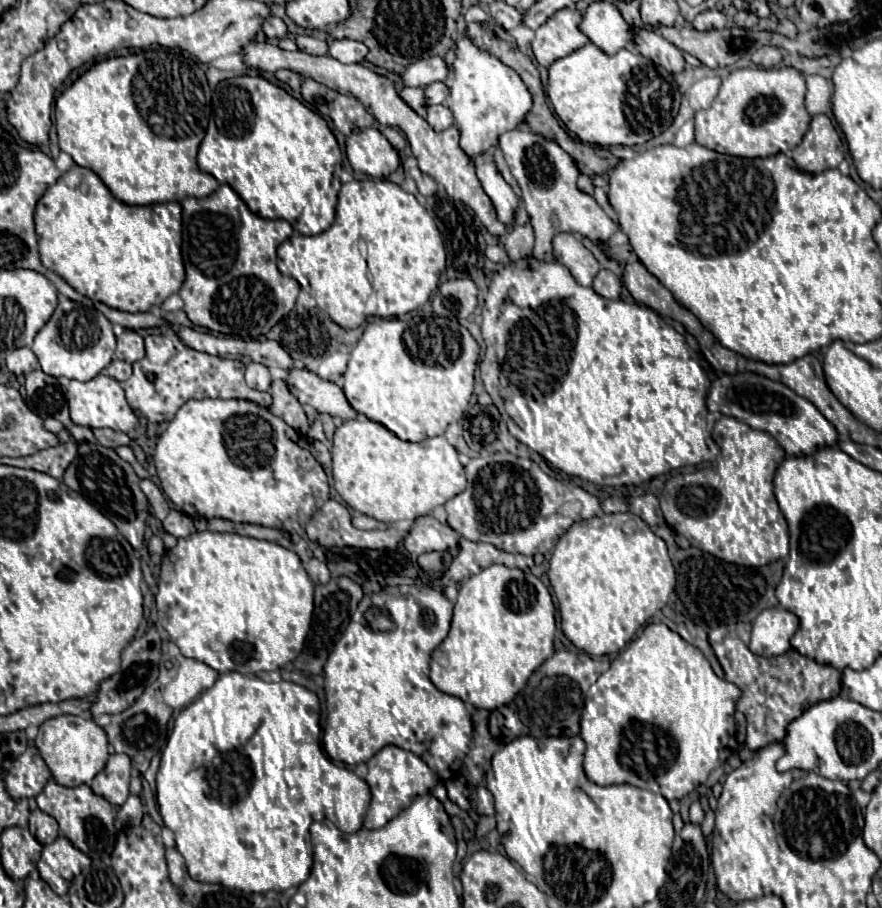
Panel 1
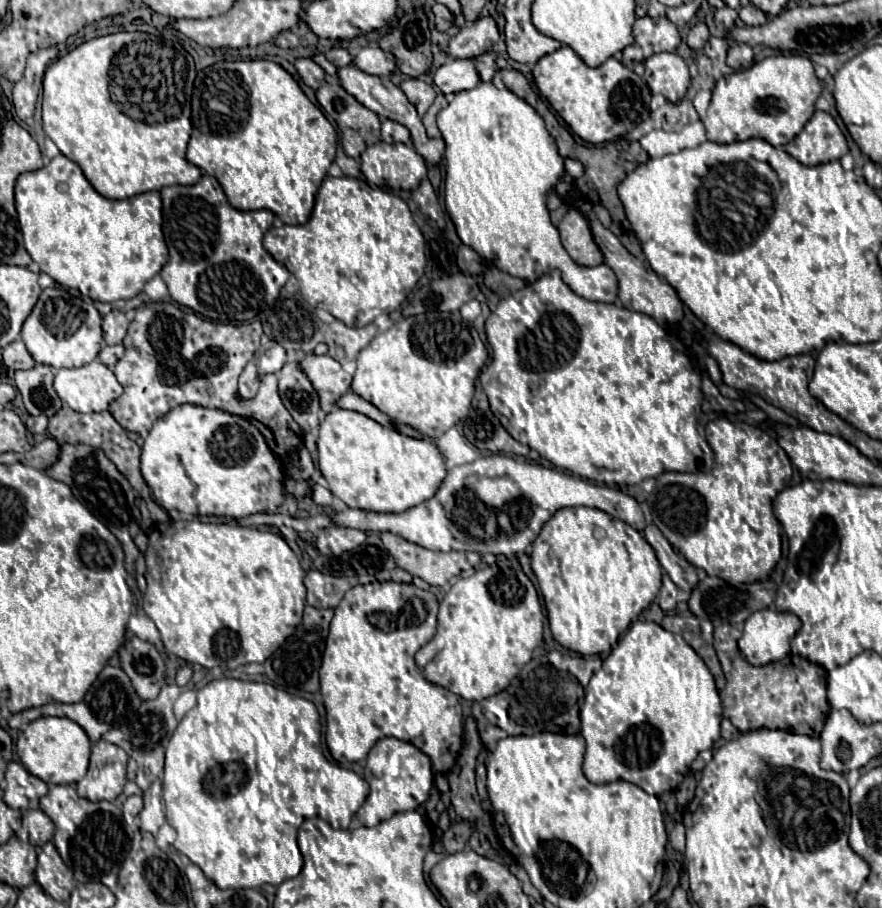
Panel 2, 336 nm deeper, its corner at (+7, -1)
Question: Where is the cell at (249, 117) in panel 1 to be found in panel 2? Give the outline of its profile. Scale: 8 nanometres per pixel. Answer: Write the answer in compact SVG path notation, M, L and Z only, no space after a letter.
M219 61L197 73L191 97L193 133L187 147L187 161L197 165L221 183L229 203L239 211L273 211L285 225L307 223L315 195L335 159L337 137L325 119L301 91L297 81L273 61Z

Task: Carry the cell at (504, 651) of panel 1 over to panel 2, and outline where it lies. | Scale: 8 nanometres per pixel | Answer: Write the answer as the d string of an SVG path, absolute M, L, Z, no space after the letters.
M489 565L485 569L475 571L475 575L467 579L459 579L443 597L439 607L437 635L425 647L419 649L415 661L423 669L427 681L445 687L467 701L481 701L503 691L511 683L511 679L523 669L523 665L531 661L533 651L541 643L543 611L533 583L529 579L521 583L515 573L503 573L497 565Z

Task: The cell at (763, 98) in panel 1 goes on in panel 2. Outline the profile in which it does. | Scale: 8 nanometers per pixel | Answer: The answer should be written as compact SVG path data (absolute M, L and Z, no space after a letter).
M785 55L767 57L749 69L725 75L715 83L711 105L703 117L707 139L727 145L759 137L773 147L783 147L811 119L819 93L821 85L809 59Z

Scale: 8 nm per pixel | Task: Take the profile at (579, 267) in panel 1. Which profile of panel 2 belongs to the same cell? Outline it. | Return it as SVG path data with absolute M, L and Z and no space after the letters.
M569 209L569 213L561 219L557 229L565 251L577 265L595 267L603 263L603 255L591 237L587 219L583 219L583 215L577 209Z

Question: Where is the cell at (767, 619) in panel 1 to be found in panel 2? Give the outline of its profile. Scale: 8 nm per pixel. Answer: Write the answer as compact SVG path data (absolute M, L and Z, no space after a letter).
M773 609L755 611L743 629L739 649L751 665L767 665L789 653L789 643L801 627L799 617Z

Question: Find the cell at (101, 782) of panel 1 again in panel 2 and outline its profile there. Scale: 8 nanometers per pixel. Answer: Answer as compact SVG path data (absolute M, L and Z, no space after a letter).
M97 741L91 751L87 775L77 783L77 793L89 801L115 801L125 785L127 753L107 741Z

